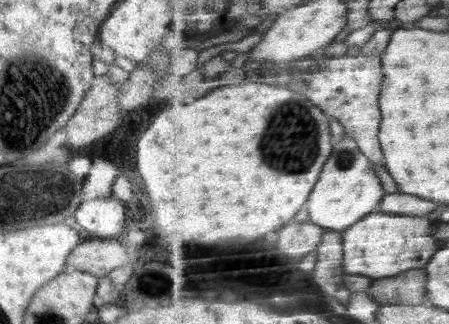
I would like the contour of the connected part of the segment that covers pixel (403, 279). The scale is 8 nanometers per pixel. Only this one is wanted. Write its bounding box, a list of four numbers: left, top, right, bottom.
[367,267,430,305]

